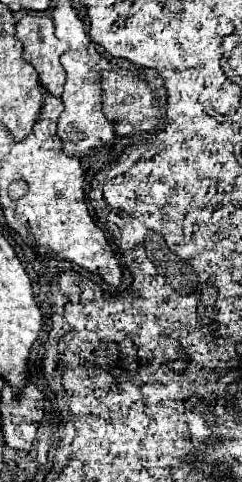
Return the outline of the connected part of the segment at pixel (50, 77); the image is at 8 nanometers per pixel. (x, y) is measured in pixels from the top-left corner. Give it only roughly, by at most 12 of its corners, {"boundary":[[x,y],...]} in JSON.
{"boundary":[[22,16],[16,36],[40,86],[60,98],[66,48],[46,16]]}

